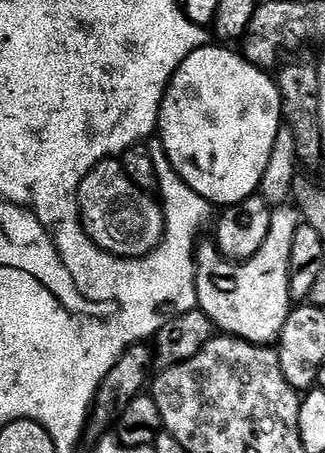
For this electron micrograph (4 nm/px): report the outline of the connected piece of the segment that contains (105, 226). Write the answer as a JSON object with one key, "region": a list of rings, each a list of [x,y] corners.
{"region":[[[123,160],[100,161],[80,184],[80,223],[90,240],[105,253],[116,257],[144,257],[164,240],[166,213],[152,196],[130,180]]]}

